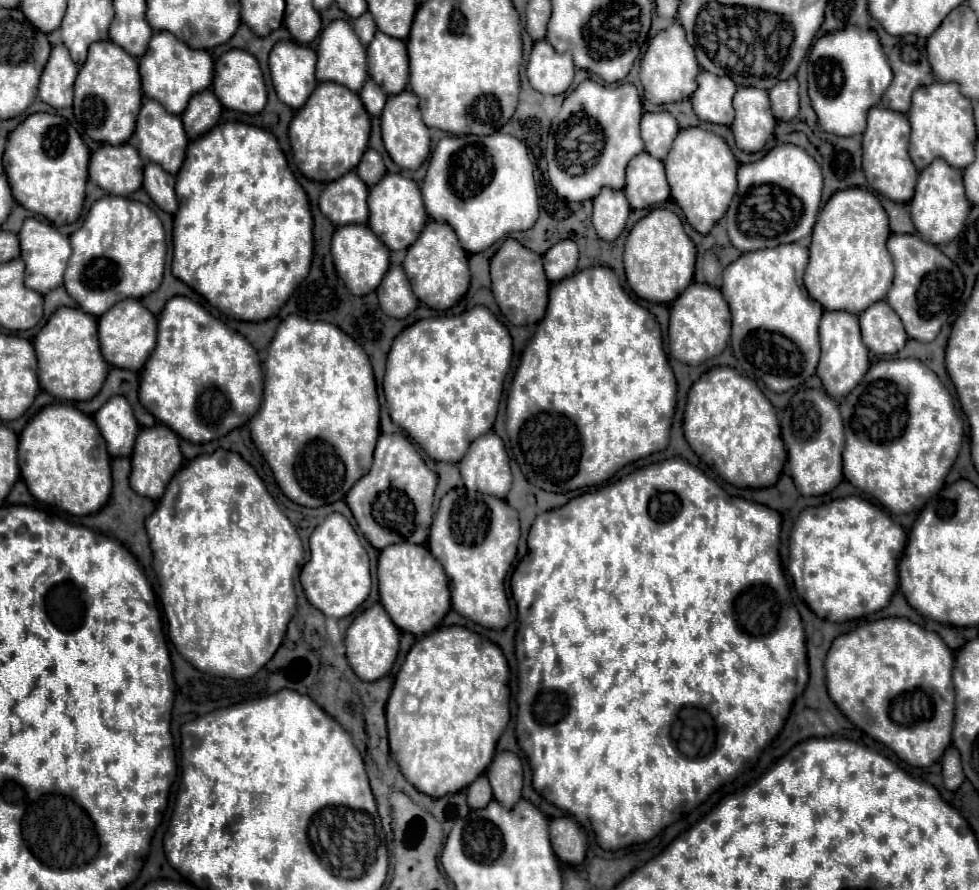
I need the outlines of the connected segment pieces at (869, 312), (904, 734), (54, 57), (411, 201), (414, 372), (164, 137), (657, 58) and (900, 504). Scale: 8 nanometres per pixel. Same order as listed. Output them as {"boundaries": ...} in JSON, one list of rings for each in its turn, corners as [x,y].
{"boundaries":[[[[877,302],[867,308],[859,316],[859,322],[865,346],[877,356],[895,354],[907,342],[903,322],[887,302]]],[[[907,618],[864,621],[855,630],[833,640],[825,658],[827,690],[841,712],[865,734],[889,746],[911,766],[931,766],[951,744],[955,716],[955,688],[951,682],[953,662],[955,656],[939,634],[929,632]]],[[[61,44],[53,46],[47,72],[43,72],[43,80],[39,82],[39,98],[53,108],[71,108],[77,72],[79,68],[71,56],[67,56],[67,48]]],[[[385,174],[369,192],[369,228],[387,244],[389,250],[409,248],[421,234],[427,222],[419,186],[401,174]]],[[[475,306],[459,316],[437,316],[411,324],[395,338],[387,356],[383,390],[391,420],[401,426],[433,460],[459,462],[469,444],[487,434],[495,424],[511,356],[513,344],[509,330],[485,306]]],[[[147,98],[143,102],[143,108],[141,108],[139,118],[137,118],[135,136],[139,138],[139,154],[141,154],[143,160],[161,164],[169,174],[177,174],[179,172],[179,168],[183,164],[183,158],[185,158],[187,144],[189,144],[187,134],[183,130],[183,122],[181,122],[179,116],[169,114],[159,102]]],[[[679,22],[671,24],[667,30],[661,30],[657,36],[649,40],[647,50],[641,59],[641,72],[639,72],[644,99],[653,104],[689,100],[697,88],[697,80],[695,80],[697,74],[699,74],[699,64],[695,60],[695,52],[687,44],[683,26]]],[[[895,358],[875,362],[863,384],[851,392],[841,404],[845,424],[843,474],[859,490],[873,496],[891,514],[907,514],[921,510],[927,500],[941,490],[963,440],[963,422],[955,412],[953,398],[939,376],[917,358]]]]}

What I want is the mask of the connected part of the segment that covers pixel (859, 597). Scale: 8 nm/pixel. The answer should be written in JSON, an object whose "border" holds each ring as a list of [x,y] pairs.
{"border":[[[847,496],[833,500],[831,504],[819,508],[807,508],[799,514],[791,530],[791,558],[789,574],[793,576],[795,590],[809,604],[809,608],[829,622],[847,622],[873,614],[885,608],[897,588],[897,564],[907,542],[907,532],[895,524],[879,506],[859,496]]]}

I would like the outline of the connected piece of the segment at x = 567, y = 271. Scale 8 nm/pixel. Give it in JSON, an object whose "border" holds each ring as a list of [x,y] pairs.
{"border":[[[573,240],[557,242],[543,254],[543,266],[547,278],[551,282],[559,282],[567,276],[573,276],[573,272],[577,270],[577,260],[579,260],[579,250]]]}

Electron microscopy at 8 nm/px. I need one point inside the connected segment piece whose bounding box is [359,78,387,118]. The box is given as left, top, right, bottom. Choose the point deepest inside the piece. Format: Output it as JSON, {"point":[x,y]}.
{"point":[374,98]}

